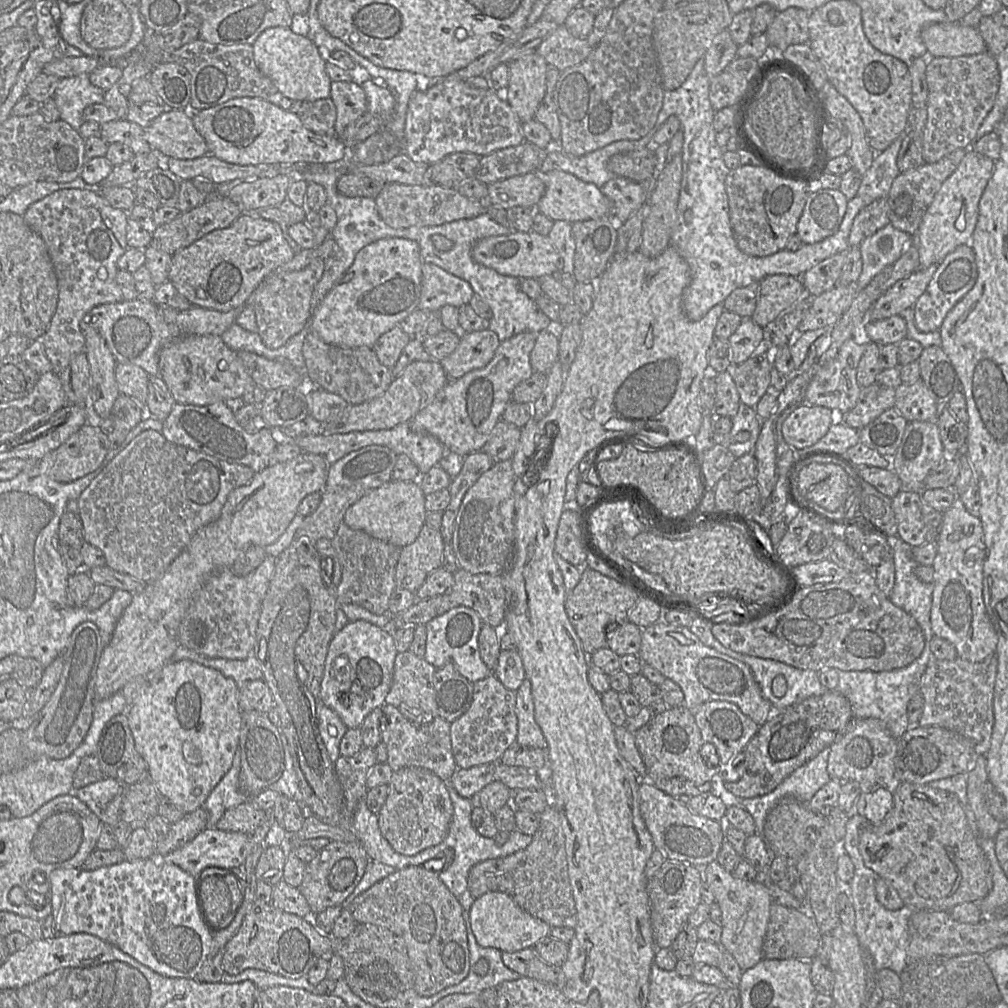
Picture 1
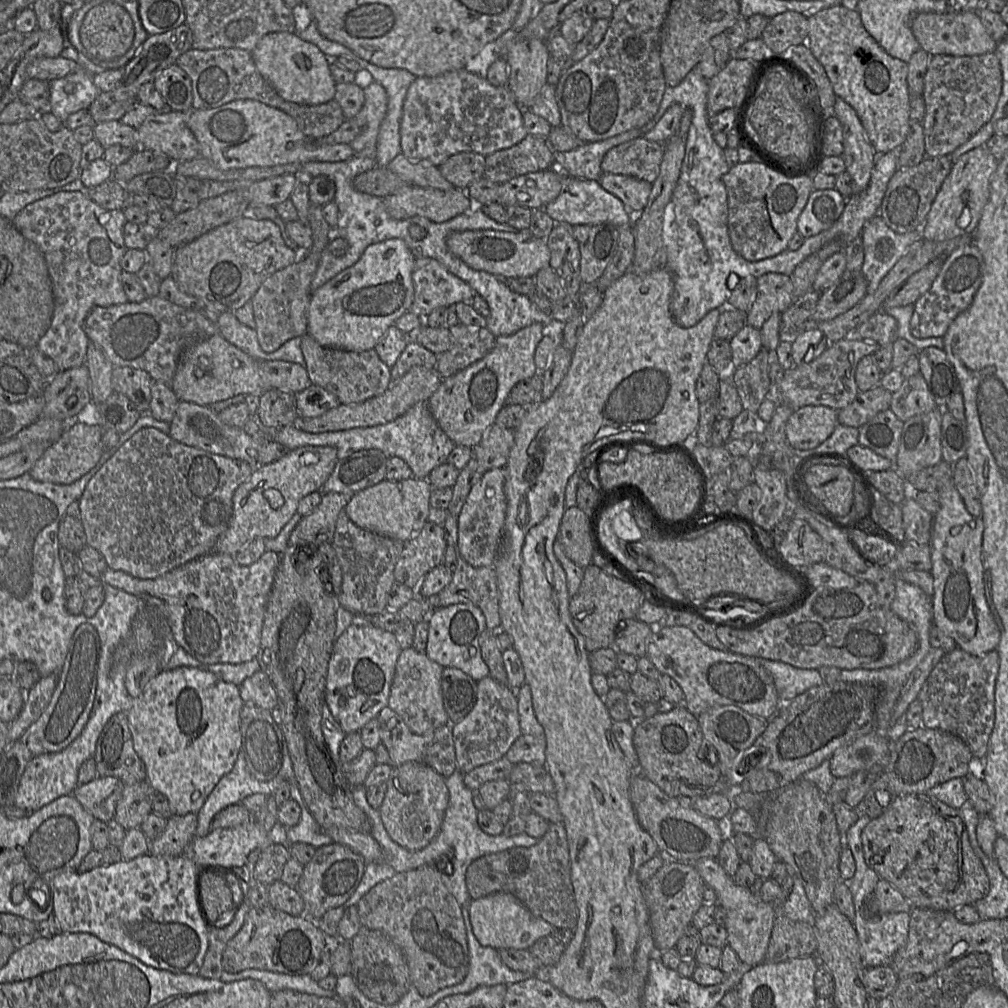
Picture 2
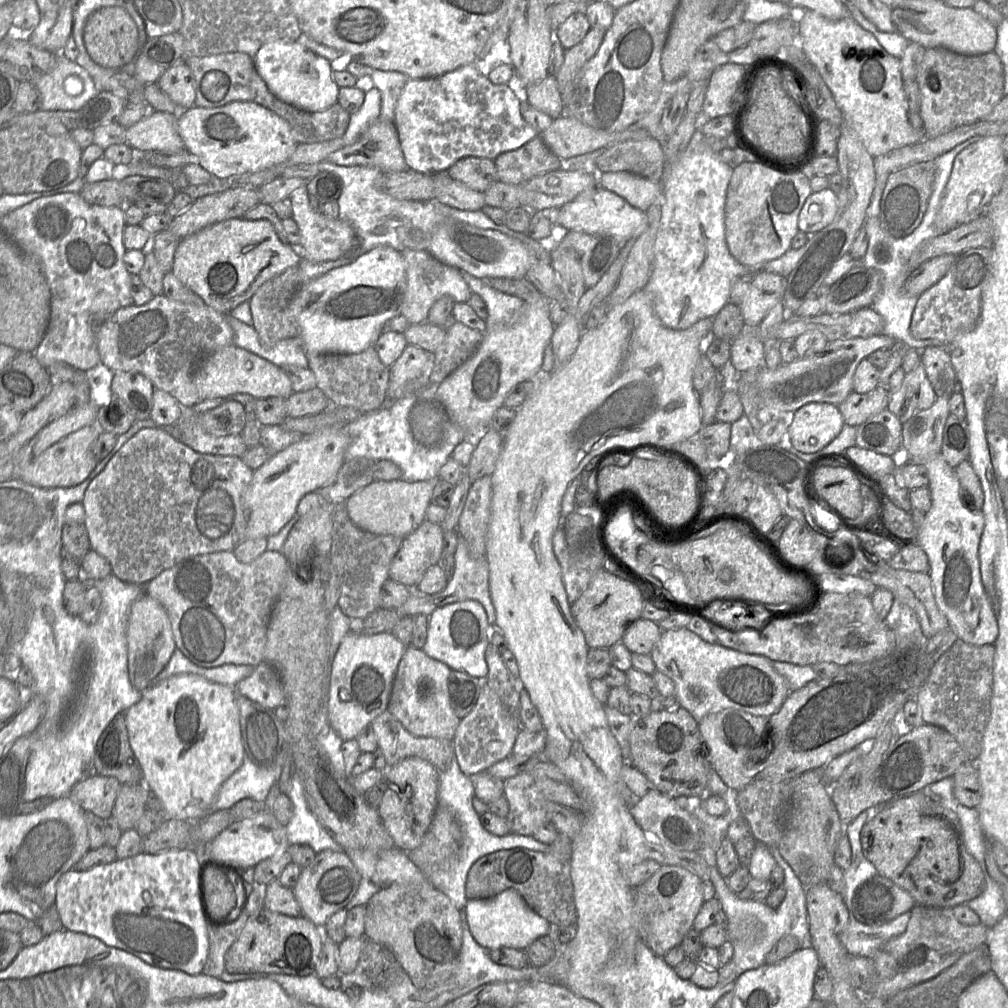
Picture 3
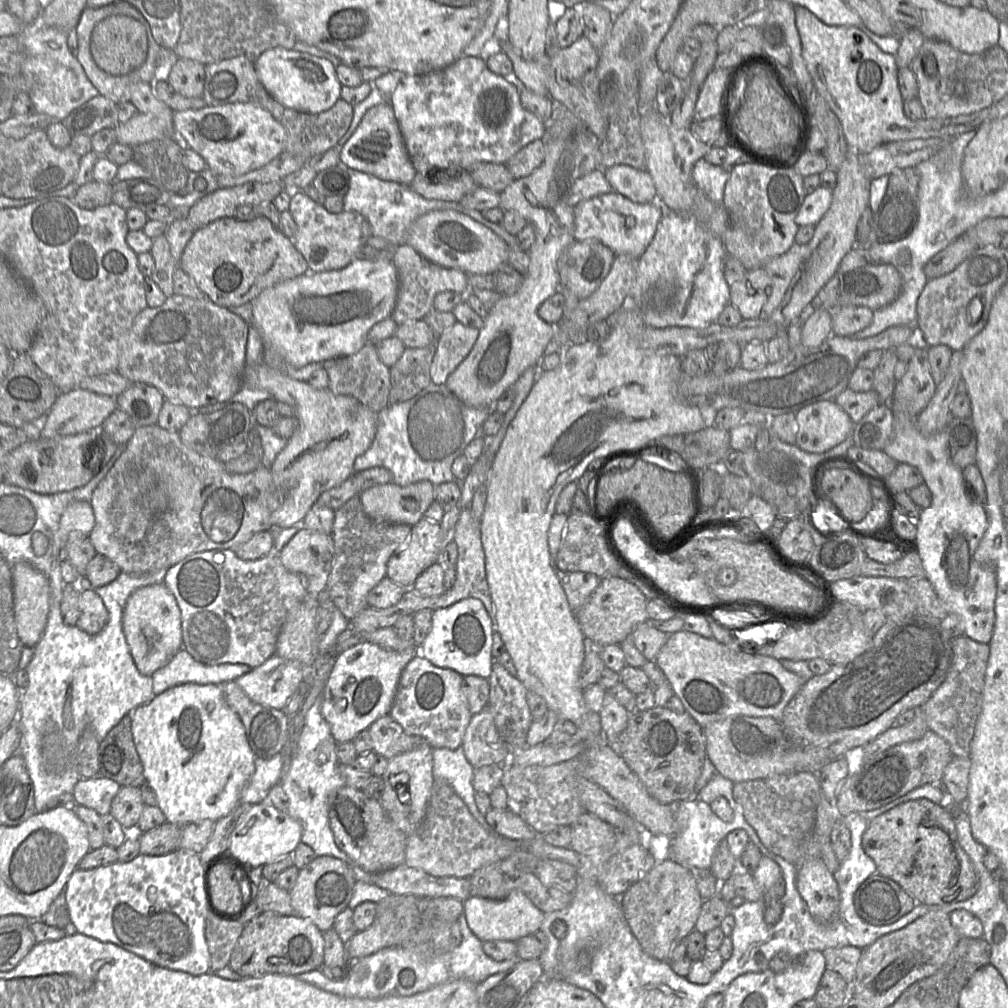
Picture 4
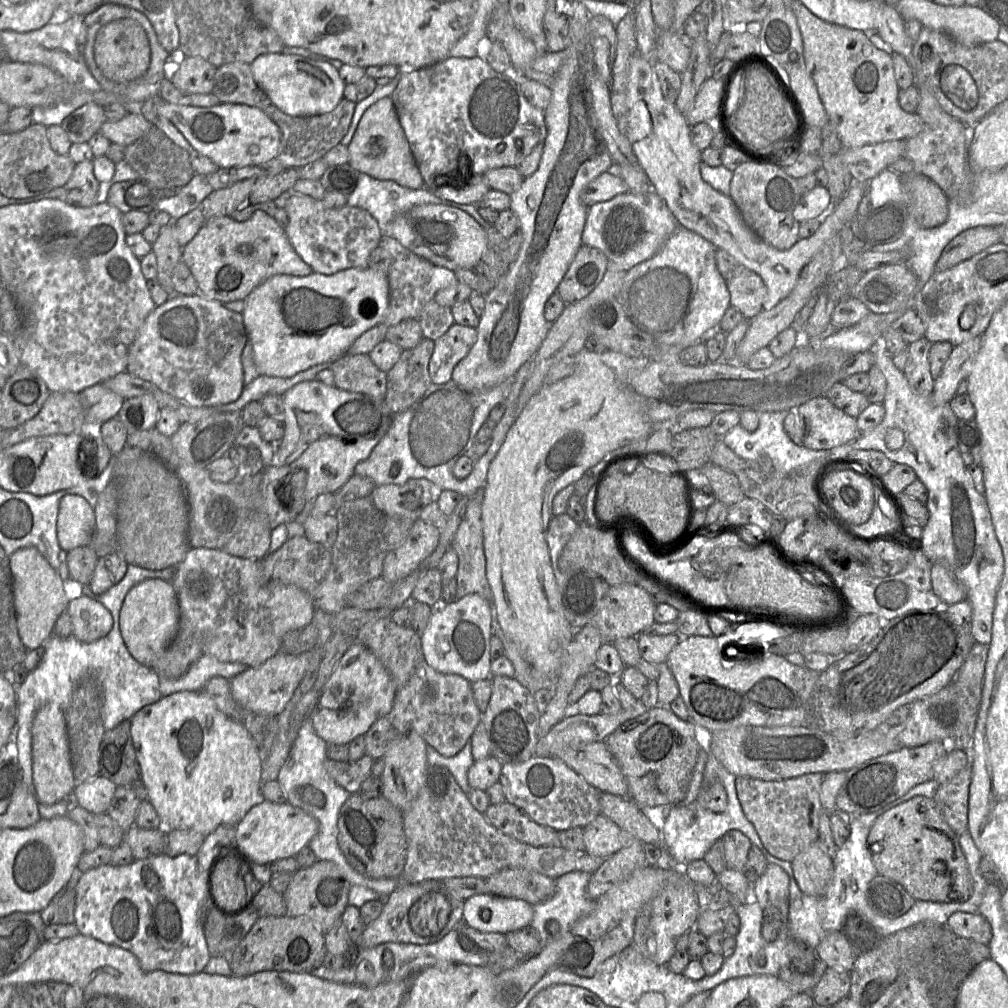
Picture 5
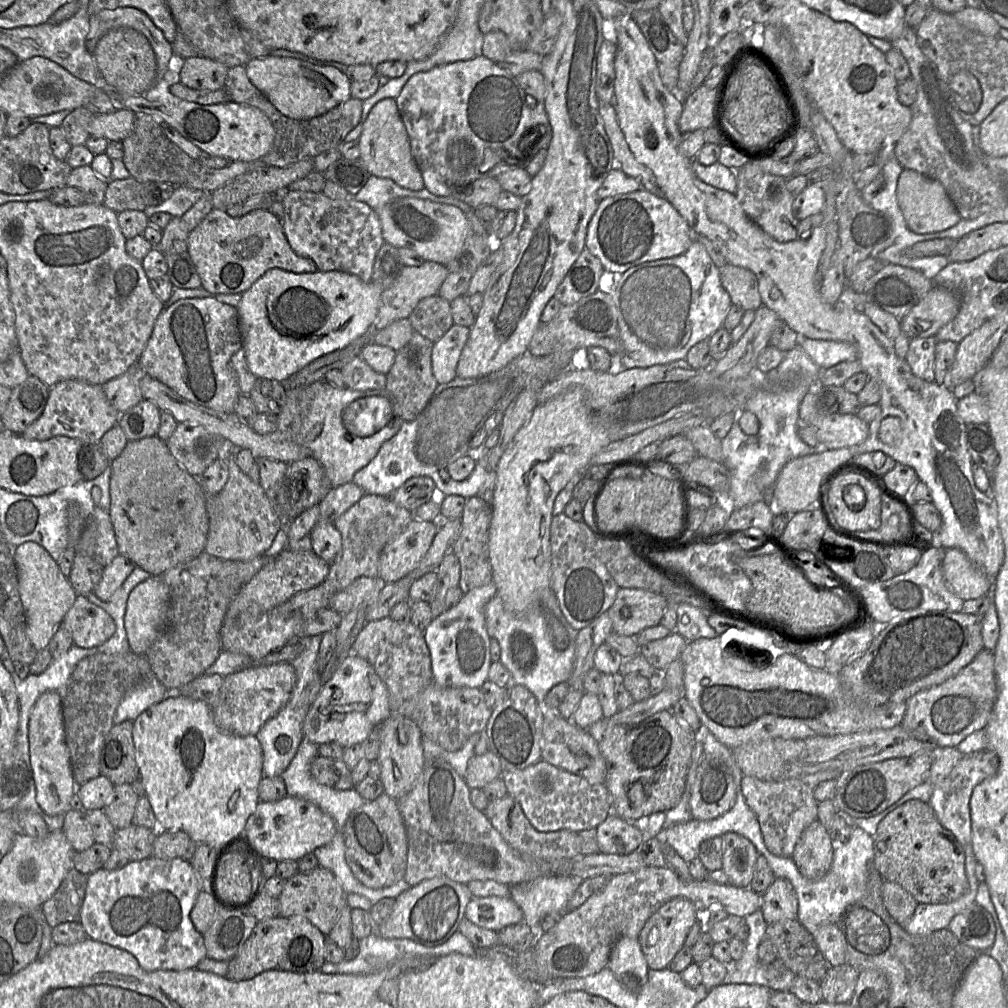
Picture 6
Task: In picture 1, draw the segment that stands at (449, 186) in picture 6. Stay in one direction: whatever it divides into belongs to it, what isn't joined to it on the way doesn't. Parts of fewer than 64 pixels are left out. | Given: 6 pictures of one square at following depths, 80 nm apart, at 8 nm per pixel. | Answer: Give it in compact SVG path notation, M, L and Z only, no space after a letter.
M453 72L445 77L431 78L434 81L426 89L418 90L411 96L405 120L403 152L414 162L432 165L456 152L469 152L480 157L497 150L519 145L524 141L522 123L507 100L495 90L469 86Z

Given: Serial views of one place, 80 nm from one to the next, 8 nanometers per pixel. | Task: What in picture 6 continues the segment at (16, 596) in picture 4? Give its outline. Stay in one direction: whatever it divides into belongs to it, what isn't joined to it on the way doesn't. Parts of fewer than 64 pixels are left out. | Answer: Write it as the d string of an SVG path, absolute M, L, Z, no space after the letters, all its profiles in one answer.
M28 541L16 547L13 558L18 575L20 599L26 615L26 633L37 651L46 648L67 611L73 605L76 592L58 563L38 543Z

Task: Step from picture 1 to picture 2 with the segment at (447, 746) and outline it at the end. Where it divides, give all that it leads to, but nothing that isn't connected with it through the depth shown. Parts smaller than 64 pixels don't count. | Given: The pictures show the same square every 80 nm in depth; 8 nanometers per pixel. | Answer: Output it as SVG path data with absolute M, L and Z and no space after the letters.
M389 706L383 708L377 718L381 743L387 749L388 765L392 768L406 762L422 763L433 768L444 778L457 770L452 724L438 727L426 734L415 734Z

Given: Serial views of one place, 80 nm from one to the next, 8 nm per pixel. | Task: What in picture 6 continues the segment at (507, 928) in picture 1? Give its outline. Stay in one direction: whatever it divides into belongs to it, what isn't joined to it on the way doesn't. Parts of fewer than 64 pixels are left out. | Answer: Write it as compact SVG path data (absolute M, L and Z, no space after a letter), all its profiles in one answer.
M498 896L473 897L466 906L465 917L495 932L524 919L522 910L510 897Z

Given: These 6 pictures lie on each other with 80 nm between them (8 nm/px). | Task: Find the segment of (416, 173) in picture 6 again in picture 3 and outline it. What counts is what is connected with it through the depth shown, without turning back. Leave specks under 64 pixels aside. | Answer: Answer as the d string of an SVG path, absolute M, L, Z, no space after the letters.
M381 119L373 122L353 144L337 149L324 161L343 166L373 166L383 173L408 169L395 123Z

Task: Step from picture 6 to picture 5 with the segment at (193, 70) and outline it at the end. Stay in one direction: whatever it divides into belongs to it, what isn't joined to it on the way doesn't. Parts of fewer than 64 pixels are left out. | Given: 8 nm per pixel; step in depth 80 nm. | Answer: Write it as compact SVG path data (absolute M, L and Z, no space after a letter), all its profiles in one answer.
M186 57L179 64L171 82L190 94L211 93L217 67L200 57Z

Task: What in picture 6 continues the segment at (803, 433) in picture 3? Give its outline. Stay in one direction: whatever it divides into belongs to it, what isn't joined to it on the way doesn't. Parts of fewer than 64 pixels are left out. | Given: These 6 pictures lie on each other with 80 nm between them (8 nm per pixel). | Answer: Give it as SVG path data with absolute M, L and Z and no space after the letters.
M811 389L800 403L799 419L817 428L821 447L840 449L860 444L867 438L869 424L856 414L820 414L816 403L816 389Z

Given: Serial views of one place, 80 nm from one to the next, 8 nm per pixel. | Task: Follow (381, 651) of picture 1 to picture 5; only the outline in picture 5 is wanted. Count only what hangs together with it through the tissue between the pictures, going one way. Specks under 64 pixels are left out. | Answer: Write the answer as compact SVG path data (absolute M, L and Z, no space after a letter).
M356 642L340 659L320 693L319 699L310 714L314 730L327 744L348 745L356 737L364 735L376 720L388 716L397 691L398 689L390 673L381 661L364 645Z

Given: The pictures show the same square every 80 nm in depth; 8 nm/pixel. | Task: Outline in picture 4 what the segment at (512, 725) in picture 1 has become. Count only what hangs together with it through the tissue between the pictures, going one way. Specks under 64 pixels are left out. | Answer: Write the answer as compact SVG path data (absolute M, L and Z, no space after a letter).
M488 706L472 716L461 748L474 769L491 764L508 765L511 748L499 735Z

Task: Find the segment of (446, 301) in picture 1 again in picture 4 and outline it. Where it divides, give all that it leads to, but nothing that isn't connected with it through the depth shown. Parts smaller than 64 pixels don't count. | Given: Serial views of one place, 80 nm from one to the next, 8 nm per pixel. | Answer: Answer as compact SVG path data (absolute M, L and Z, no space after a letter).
M407 243L395 246L392 261L398 275L398 294L394 311L390 317L399 325L407 321L423 319L432 309L438 293L453 291L466 294L469 290L467 274L456 268L437 265Z

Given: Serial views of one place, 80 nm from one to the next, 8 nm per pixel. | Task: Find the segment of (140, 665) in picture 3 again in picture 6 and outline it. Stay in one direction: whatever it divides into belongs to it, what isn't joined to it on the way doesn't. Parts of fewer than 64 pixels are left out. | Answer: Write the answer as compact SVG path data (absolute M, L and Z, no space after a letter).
M150 576L130 592L124 614L129 650L137 655L146 655L148 650L168 628L170 619L170 591L160 576Z

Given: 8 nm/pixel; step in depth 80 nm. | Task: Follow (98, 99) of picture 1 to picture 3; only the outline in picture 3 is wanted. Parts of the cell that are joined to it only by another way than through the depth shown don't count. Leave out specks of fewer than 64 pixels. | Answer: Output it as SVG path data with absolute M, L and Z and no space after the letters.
M61 51L52 53L56 56L55 66L48 73L33 81L41 97L40 110L78 111L94 98L100 89L90 74L76 61L69 60Z

